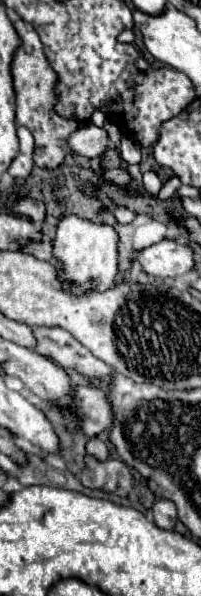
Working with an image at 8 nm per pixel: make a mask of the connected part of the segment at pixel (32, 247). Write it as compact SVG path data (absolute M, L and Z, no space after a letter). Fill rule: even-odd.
M43 240L29 242L25 248L21 248L21 252L33 254L39 260L53 260L53 252L51 252L51 242L49 240L47 242L43 242Z

